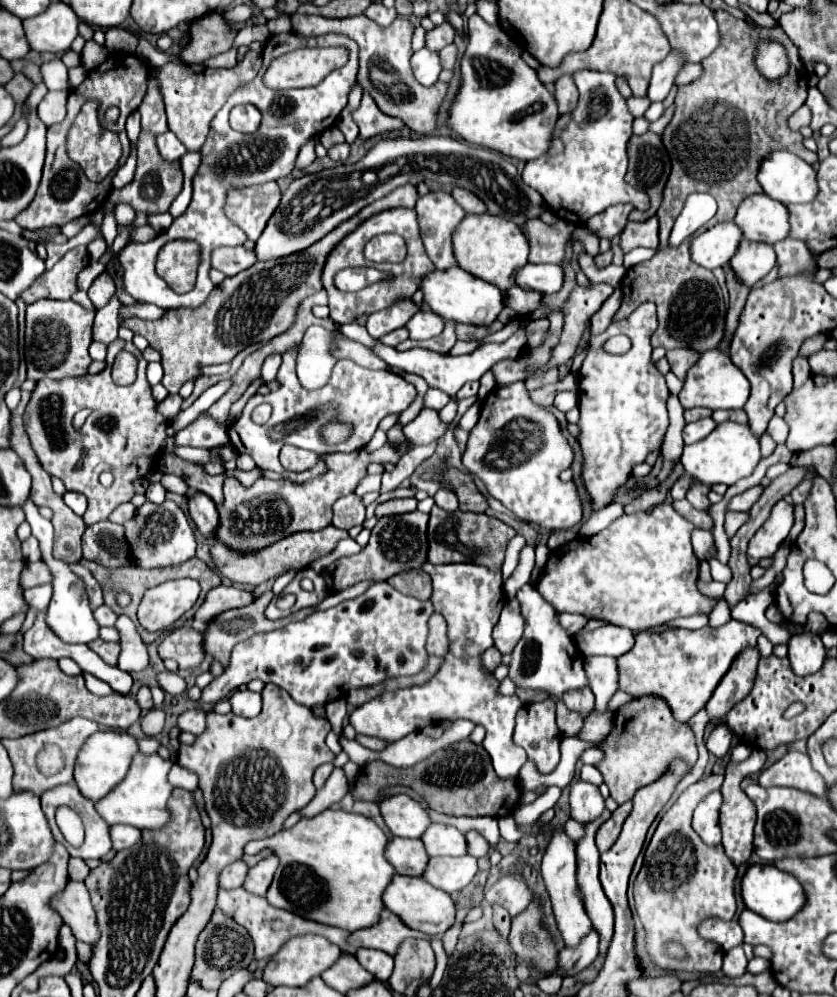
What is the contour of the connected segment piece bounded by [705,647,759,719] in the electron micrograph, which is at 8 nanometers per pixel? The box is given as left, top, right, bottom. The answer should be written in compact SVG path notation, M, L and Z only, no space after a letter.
M757 647L743 649L743 653L739 653L735 665L731 665L727 677L723 677L723 681L711 695L709 703L705 705L709 715L719 715L719 719L725 717L725 713L751 691L757 673L757 663L759 663Z

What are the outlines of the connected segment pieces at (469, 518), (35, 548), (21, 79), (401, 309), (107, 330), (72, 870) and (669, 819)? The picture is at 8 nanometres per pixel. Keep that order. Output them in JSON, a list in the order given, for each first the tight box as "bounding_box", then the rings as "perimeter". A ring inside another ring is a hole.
[{"bounding_box":[427,505,515,567],"perimeter":[[[437,505],[431,509],[429,515],[429,527],[427,527],[427,561],[433,565],[439,563],[477,563],[485,567],[499,567],[505,557],[507,541],[515,537],[515,529],[505,525],[499,519],[479,515],[479,513],[465,513],[465,511],[453,511],[447,513],[439,509]]]},{"bounding_box":[23,537,41,563],"perimeter":[[[29,537],[27,541],[23,541],[23,555],[29,563],[33,561],[41,561],[41,553],[39,553],[39,541],[35,541],[35,537]]]},{"bounding_box":[5,73,35,103],"perimeter":[[[21,73],[15,75],[15,77],[5,85],[5,89],[11,93],[11,97],[13,97],[17,103],[25,103],[33,87],[35,87],[35,85],[33,85],[25,75],[21,75]]]},{"bounding_box":[367,299,419,339],"perimeter":[[[403,299],[403,301],[397,301],[395,305],[383,309],[383,311],[377,311],[377,313],[371,313],[369,319],[367,319],[367,331],[371,337],[379,339],[383,337],[385,333],[389,331],[395,331],[399,327],[405,327],[405,323],[417,313],[419,309],[411,303],[411,299]]]},{"bounding_box":[93,294,121,345],"perimeter":[[[114,294],[106,306],[97,310],[95,327],[93,327],[93,339],[95,341],[109,345],[118,338],[120,306],[121,302],[117,295]]]},{"bounding_box":[69,857,89,881],"perimeter":[[[71,857],[69,859],[69,879],[73,881],[85,881],[85,877],[89,875],[89,867],[85,865],[83,859]]]},{"bounding_box":[633,775,737,973],"perimeter":[[[709,775],[691,787],[687,787],[671,809],[659,821],[659,827],[645,851],[643,867],[633,885],[635,907],[638,917],[647,931],[647,949],[657,965],[671,971],[697,971],[717,973],[723,961],[723,949],[715,941],[703,941],[699,937],[699,923],[705,919],[733,919],[735,917],[735,895],[733,881],[737,869],[725,855],[721,845],[707,845],[691,827],[691,815],[697,803],[711,791],[723,785],[723,775]],[[667,943],[679,943],[685,949],[683,959],[667,957]]]}]

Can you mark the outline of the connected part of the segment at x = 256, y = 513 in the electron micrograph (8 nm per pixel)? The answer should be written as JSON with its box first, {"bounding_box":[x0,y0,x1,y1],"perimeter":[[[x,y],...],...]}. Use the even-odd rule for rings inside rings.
{"bounding_box":[215,443,411,553],"perimeter":[[[385,443],[379,451],[367,453],[365,449],[353,453],[331,453],[327,461],[327,473],[305,481],[273,481],[267,477],[257,479],[249,489],[243,487],[235,477],[225,477],[223,485],[223,509],[219,509],[219,529],[215,531],[215,539],[231,545],[231,549],[239,549],[239,553],[253,553],[255,549],[263,549],[273,545],[275,541],[293,535],[297,531],[317,531],[331,525],[331,507],[333,503],[355,491],[359,481],[367,475],[369,463],[397,463],[411,447],[405,443],[405,449],[397,449],[395,445]]]}

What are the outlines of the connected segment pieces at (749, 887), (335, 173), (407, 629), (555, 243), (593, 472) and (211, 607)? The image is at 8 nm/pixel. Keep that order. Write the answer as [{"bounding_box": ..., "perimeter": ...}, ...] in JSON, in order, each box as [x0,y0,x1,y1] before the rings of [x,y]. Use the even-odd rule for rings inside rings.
[{"bounding_box":[741,863,805,921],"perimeter":[[[761,863],[761,865],[747,867],[747,871],[741,879],[741,899],[747,909],[755,911],[757,915],[761,915],[769,921],[787,921],[803,907],[805,893],[793,875],[777,869],[771,863]]]},{"bounding_box":[255,135,545,261],"perimeter":[[[429,135],[419,139],[381,139],[365,153],[363,159],[353,165],[335,165],[295,179],[283,193],[277,211],[255,243],[257,261],[279,259],[303,251],[323,239],[343,221],[355,217],[363,207],[371,205],[373,201],[385,197],[405,183],[417,185],[421,183],[421,179],[465,187],[485,201],[491,215],[499,215],[519,227],[527,219],[539,217],[545,211],[543,197],[523,183],[515,165],[501,153],[451,137]]]},{"bounding_box":[201,581,431,707],"perimeter":[[[387,581],[375,583],[357,599],[343,601],[327,611],[315,611],[303,621],[259,633],[235,645],[229,665],[203,689],[201,701],[217,703],[235,687],[261,679],[285,689],[297,703],[313,707],[345,697],[345,691],[353,687],[375,685],[387,677],[415,675],[427,661],[425,641],[431,615],[431,601],[407,597]]]},{"bounding_box":[523,219,573,263],"perimeter":[[[559,219],[557,225],[545,225],[543,221],[527,221],[523,231],[529,239],[529,263],[561,263],[565,241],[571,239],[573,225]]]},{"bounding_box":[579,303,669,511],"perimeter":[[[643,303],[639,305],[627,319],[611,323],[605,333],[597,335],[591,339],[591,349],[587,351],[587,357],[583,361],[583,367],[579,371],[579,445],[583,453],[583,487],[587,495],[591,497],[591,507],[593,511],[599,511],[607,505],[613,503],[613,497],[617,491],[629,481],[633,465],[639,465],[647,459],[649,453],[659,451],[663,445],[663,437],[669,427],[669,417],[667,417],[667,397],[669,389],[665,385],[665,377],[657,371],[657,367],[651,361],[651,345],[649,339],[653,331],[657,329],[657,317],[655,317],[655,305],[653,303]],[[613,335],[627,335],[631,339],[631,351],[625,355],[611,355],[603,349],[605,341]]]},{"bounding_box":[191,585,255,633],"perimeter":[[[219,585],[215,589],[211,589],[203,601],[203,605],[197,609],[191,627],[199,633],[203,633],[203,629],[207,629],[207,625],[215,619],[215,615],[225,613],[229,609],[239,609],[249,605],[255,599],[253,593],[237,589],[237,587],[227,587],[227,585]]]}]

